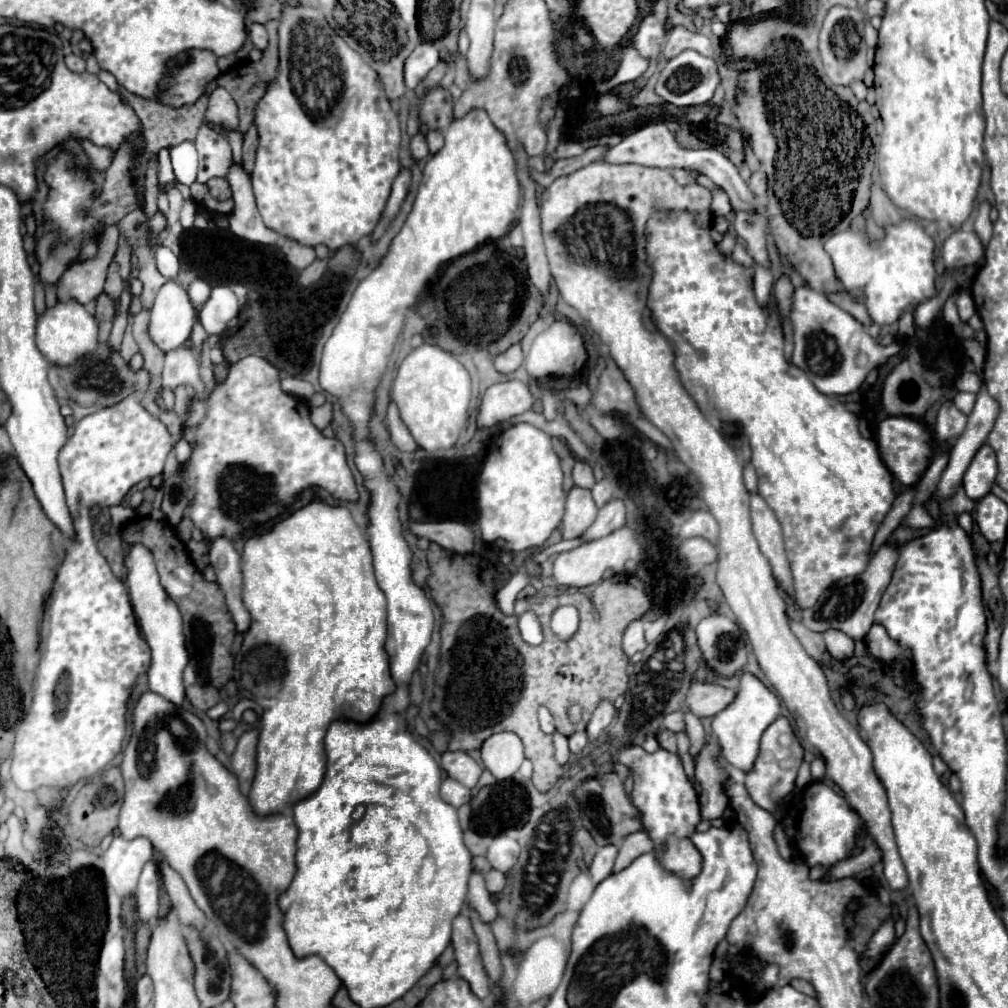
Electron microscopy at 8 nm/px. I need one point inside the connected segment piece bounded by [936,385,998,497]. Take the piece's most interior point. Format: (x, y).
(980, 422)

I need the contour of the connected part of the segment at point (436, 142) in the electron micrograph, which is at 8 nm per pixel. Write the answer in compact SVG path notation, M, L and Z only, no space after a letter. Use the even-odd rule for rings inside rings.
M430 131L430 133L426 135L426 141L428 141L430 153L434 155L434 153L440 151L442 145L444 145L444 133L442 133L442 131Z

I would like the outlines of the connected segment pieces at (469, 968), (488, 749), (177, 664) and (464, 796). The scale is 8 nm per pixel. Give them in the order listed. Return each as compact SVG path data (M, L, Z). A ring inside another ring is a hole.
M458 915L452 921L452 947L454 947L454 959L458 963L458 975L460 979L468 981L472 993L478 999L486 999L490 995L490 979L484 971L478 941L472 931L472 923L468 915Z
M496 733L480 749L486 769L498 779L510 779L524 761L524 747L516 733Z
M126 547L126 581L128 581L128 591L130 591L130 603L134 609L134 615L138 617L138 627L146 639L146 643L152 649L152 667L148 671L148 685L152 693L158 693L172 701L174 705L182 705L186 695L184 695L184 683L182 683L182 671L188 665L188 653L186 653L186 637L184 637L184 627L182 627L182 615L178 611L178 605L168 597L164 587L160 585L160 577L152 559L152 553L142 547Z
M448 777L448 779L444 779L444 781L442 781L440 797L442 797L446 803L454 805L454 807L462 807L464 803L468 803L468 801L470 801L472 793L470 793L470 789L468 789L468 787L464 787L462 783L458 783L458 781L454 781L454 779L450 779L450 777Z

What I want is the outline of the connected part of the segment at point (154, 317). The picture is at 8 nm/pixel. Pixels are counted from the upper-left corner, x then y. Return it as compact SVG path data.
M176 281L162 285L150 309L150 339L158 345L158 349L168 353L188 341L192 323L194 307L186 289Z

